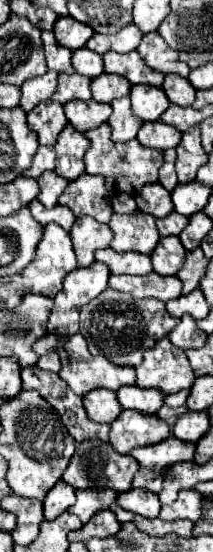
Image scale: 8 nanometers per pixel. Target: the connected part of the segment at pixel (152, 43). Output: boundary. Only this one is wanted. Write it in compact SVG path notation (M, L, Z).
M156 31L146 33L142 37L142 41L138 45L138 53L146 61L148 67L152 67L154 71L160 71L164 75L176 73L180 77L188 77L188 73L190 73L190 67L186 67L186 65L182 65L182 61L178 61L178 55L174 55L174 49L170 49Z

